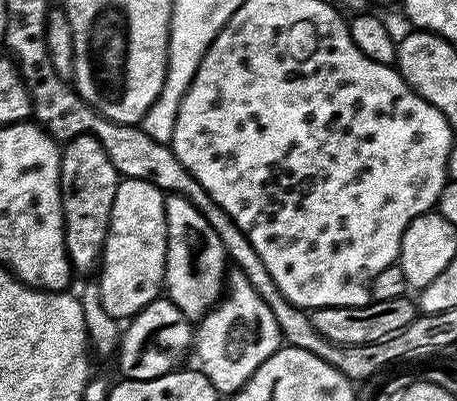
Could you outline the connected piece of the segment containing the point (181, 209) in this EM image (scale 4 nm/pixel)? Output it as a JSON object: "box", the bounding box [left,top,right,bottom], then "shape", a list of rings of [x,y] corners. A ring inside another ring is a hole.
{"box":[164,195,227,320],"shape":[[[168,195],[165,199],[167,216],[167,260],[165,261],[164,293],[170,302],[190,320],[200,320],[216,307],[222,297],[227,277],[227,255],[215,228],[183,196]]]}

